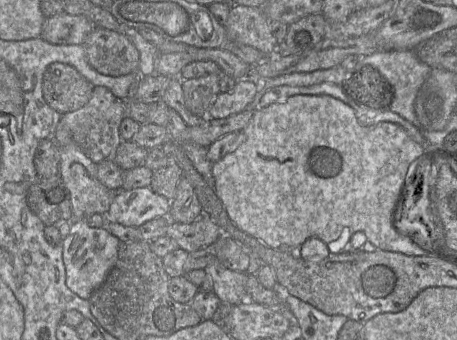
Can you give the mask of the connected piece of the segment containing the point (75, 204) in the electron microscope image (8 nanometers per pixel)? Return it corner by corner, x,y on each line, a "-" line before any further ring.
75,144
59,148
60,177
70,195
72,218
85,219
93,214
106,214
115,197
115,192
105,187
97,178
97,164
88,158

